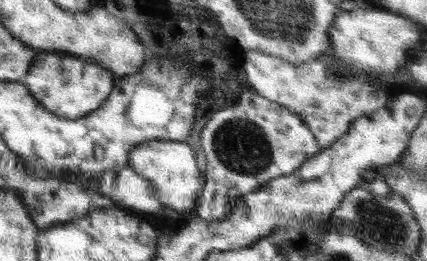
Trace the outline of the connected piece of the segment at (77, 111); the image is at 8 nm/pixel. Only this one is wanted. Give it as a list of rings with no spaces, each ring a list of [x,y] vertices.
[[[36,50],[36,56],[22,82],[46,110],[60,117],[76,119],[93,112],[104,103],[115,84],[113,73],[100,65],[84,61],[80,56]]]

